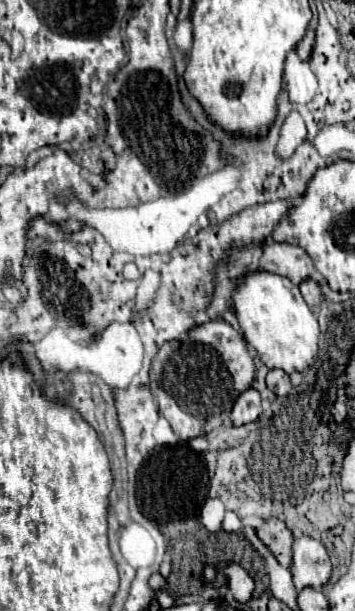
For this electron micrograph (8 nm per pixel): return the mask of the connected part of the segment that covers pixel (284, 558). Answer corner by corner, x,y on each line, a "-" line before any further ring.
266,518
264,526
258,528
256,534
272,550
274,558
288,568
292,562
292,532
288,532
286,524
276,518

